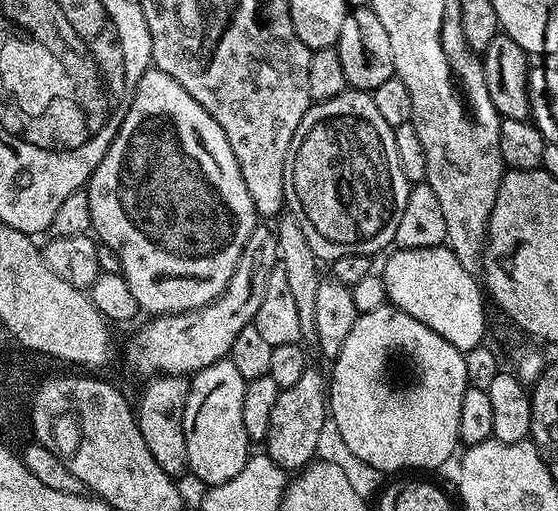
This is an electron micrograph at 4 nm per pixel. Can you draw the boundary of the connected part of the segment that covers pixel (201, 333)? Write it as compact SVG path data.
M258 225L250 233L250 241L242 249L242 257L234 269L234 277L226 289L206 307L183 311L177 315L158 315L149 318L148 324L128 343L128 363L143 377L182 375L191 377L196 372L225 358L234 345L234 337L242 333L255 320L258 305L266 293L266 280L270 269L277 266L279 241L277 232L270 226Z

